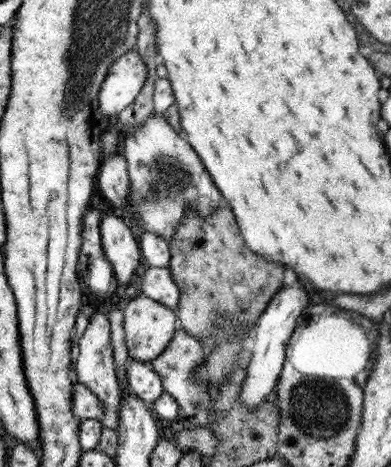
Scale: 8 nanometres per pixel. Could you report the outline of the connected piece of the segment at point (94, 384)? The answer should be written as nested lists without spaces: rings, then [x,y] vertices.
[[[95,311],[86,327],[85,332],[78,338],[79,357],[74,368],[77,371],[78,383],[87,387],[100,402],[104,415],[102,416],[102,426],[106,429],[117,430],[119,426],[120,408],[122,407],[122,390],[117,379],[117,371],[113,363],[113,348],[111,347],[111,337],[109,337],[109,322],[107,314]]]

